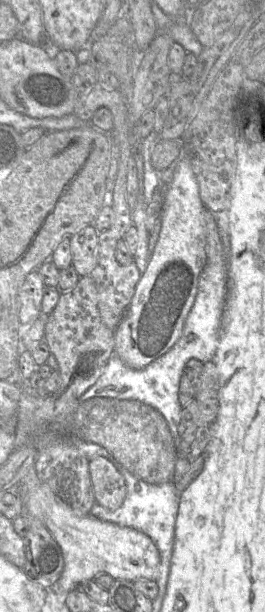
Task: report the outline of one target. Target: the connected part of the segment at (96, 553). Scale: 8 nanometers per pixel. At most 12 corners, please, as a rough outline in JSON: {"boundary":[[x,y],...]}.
{"boundary":[[41,482],[23,506],[62,550],[61,592],[158,579],[143,532],[79,514]]}

